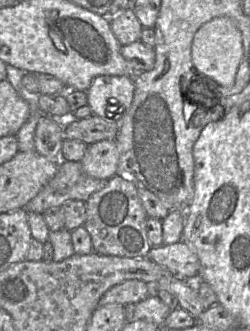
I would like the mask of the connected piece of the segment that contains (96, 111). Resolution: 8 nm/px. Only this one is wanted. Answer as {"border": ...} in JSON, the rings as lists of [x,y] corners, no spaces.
{"border":[[[97,76],[86,91],[87,106],[92,114],[120,124],[132,103],[134,88],[131,76]]]}

